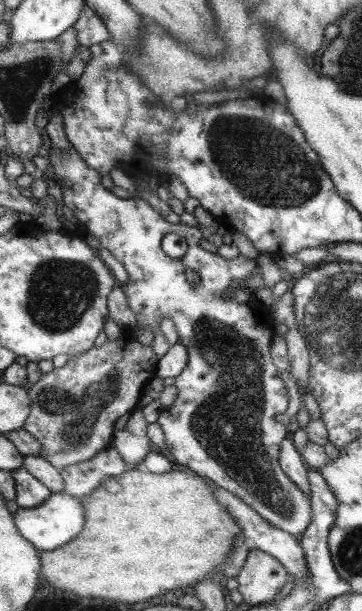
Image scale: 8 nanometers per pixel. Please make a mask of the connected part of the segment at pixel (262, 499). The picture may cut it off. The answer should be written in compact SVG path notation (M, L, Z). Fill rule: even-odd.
M51 142L49 144L49 156L46 159L53 166L56 183L62 192L60 208L69 213L77 223L79 232L97 239L98 245L104 247L123 265L128 280L121 286L128 297L128 307L137 317L138 325L142 325L142 329L150 329L154 334L158 331L160 320L170 317L177 332L177 341L186 348L186 365L174 377L173 385L178 390L176 400L163 409L155 422L164 434L163 447L166 447L169 458L175 466L207 478L217 487L231 493L270 526L298 537L310 523L310 502L309 497L300 493L284 475L277 461L279 445L286 437L288 425L274 421L274 416L286 411L288 393L268 352L271 339L276 335L276 323L268 308L256 300L254 292L244 286L232 287L234 281L242 282L257 267L256 261L241 254L226 260L204 250L198 245L202 238L198 227L166 222L140 197L116 197L101 185L101 176L80 159L71 145L61 151L55 149ZM166 233L177 233L185 238L187 250L180 258L170 258L160 249L160 240ZM184 269L196 271L199 281L195 287L186 282Z

